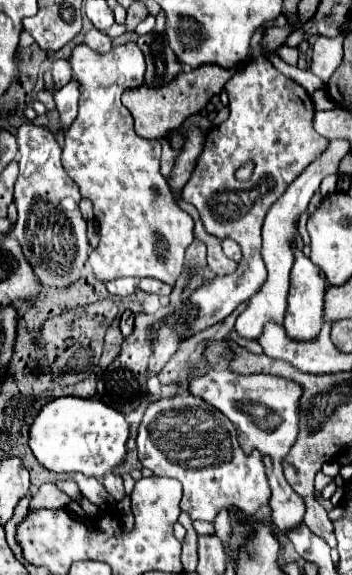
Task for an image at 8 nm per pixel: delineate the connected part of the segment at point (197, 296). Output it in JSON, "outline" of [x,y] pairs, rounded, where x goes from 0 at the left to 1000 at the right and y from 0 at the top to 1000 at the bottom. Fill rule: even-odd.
{"outline":[[[753,99],[713,103],[713,110],[639,148],[639,158],[651,162],[656,200],[634,217],[588,231],[582,259],[520,329],[520,346],[560,360],[588,405],[673,419],[690,450],[668,475],[611,482],[537,517],[537,530],[560,534],[560,544],[554,555],[531,562],[531,583],[611,565],[741,503],[759,485],[759,468],[741,450],[747,381],[838,308],[849,308],[861,294],[918,266],[918,256],[929,256],[929,242],[889,224],[895,186],[884,165],[838,141],[798,130]],[[707,277],[724,283],[719,308],[702,318],[679,318],[662,304]]]}

